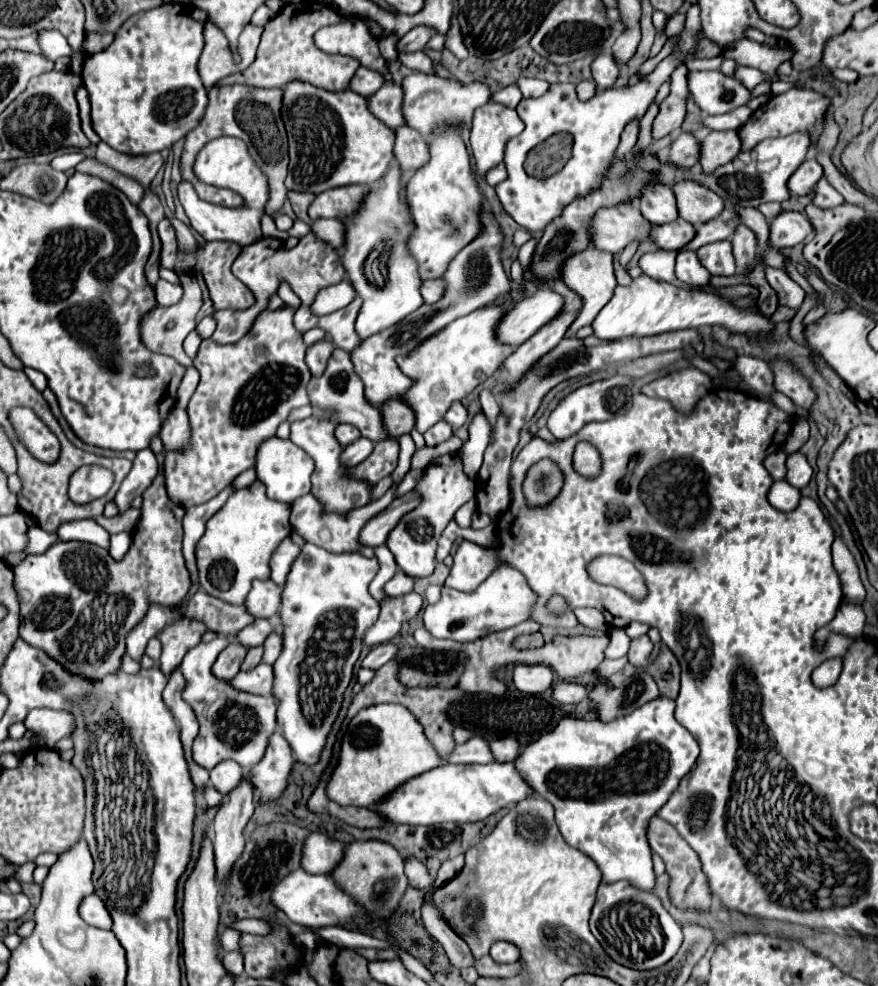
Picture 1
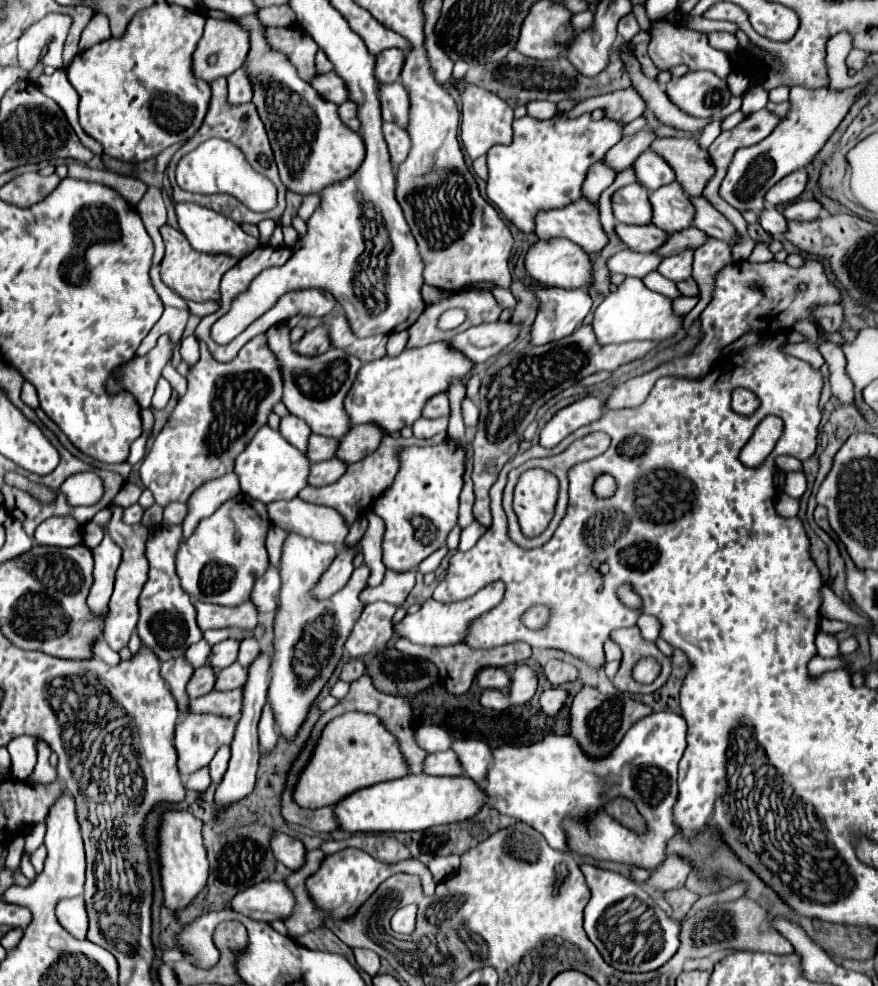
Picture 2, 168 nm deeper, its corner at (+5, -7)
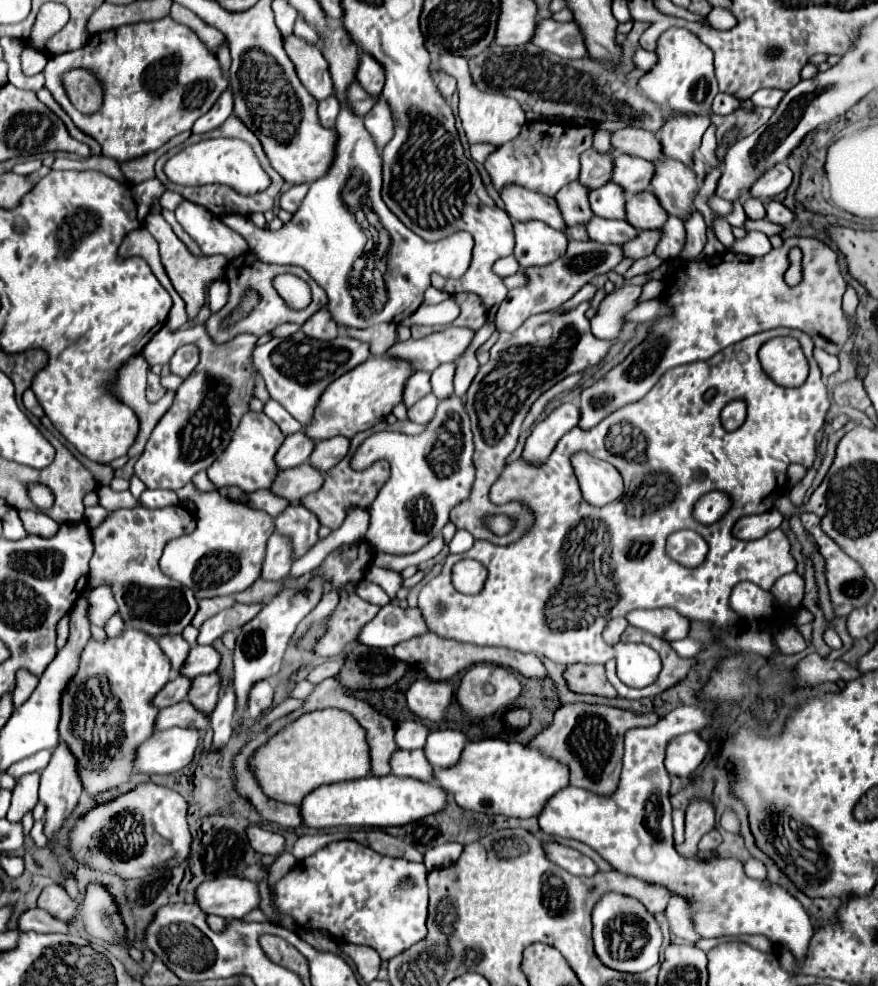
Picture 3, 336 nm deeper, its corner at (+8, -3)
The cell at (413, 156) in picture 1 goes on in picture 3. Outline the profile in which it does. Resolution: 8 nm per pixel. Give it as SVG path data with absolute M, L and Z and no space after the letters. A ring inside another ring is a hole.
M380 96L380 104L376 104L376 108L372 108L372 112L368 112L368 116L364 116L364 126L372 134L378 150L382 150L388 144L388 140L392 138L394 120L392 120L390 108L382 96Z

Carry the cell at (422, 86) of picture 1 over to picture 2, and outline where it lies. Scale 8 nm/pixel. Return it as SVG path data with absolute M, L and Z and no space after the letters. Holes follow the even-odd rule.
M401 82L387 84L381 88L381 110L385 122L395 122L403 130L407 130L409 96L407 96L407 88L403 88Z

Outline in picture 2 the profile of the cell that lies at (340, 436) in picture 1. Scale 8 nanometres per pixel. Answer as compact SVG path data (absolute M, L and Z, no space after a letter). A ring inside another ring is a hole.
M313 434L309 438L309 450L307 456L311 462L331 460L335 456L335 448L339 448L339 438L325 438L319 434Z

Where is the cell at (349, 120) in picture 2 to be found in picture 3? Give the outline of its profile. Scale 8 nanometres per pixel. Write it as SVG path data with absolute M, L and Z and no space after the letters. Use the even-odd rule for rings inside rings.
M330 96L328 100L318 102L318 120L324 128L334 128L338 112L340 112L340 104L334 96Z

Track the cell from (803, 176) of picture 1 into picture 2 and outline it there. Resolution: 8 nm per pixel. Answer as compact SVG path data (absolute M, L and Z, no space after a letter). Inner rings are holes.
M797 170L797 172L791 172L789 176L785 176L783 180L779 180L767 194L765 194L765 202L777 206L777 204L789 204L789 202L795 202L805 186L807 186L807 172L805 170Z

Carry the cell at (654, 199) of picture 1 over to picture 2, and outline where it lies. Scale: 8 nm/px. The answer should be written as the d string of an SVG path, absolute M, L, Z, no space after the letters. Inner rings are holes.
M639 182L619 188L611 200L613 200L613 212L617 222L637 224L637 226L651 224L649 192Z

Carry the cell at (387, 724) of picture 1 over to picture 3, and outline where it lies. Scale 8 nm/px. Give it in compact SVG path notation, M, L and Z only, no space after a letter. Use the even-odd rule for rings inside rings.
M314 710L284 726L250 758L250 772L262 792L272 800L300 804L306 794L322 784L356 780L370 774L366 734L360 724L342 710Z

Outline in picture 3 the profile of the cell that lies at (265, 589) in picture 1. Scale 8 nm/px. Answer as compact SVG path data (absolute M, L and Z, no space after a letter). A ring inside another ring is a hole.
M274 532L268 540L262 578L264 580L280 580L280 578L288 576L292 562L294 562L292 540L288 540L288 536L280 536L278 532Z

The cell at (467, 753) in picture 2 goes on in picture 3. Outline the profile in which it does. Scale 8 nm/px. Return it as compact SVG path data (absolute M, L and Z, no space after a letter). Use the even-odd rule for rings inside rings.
M436 730L428 734L428 740L424 744L424 754L428 756L428 762L432 768L450 768L460 760L460 754L464 750L466 736L458 730Z

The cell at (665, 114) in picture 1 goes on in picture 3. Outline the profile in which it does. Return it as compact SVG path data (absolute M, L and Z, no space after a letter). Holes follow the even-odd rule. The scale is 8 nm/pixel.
M594 150L582 152L580 156L580 176L578 182L588 190L596 190L604 186L612 176L612 154L598 154Z

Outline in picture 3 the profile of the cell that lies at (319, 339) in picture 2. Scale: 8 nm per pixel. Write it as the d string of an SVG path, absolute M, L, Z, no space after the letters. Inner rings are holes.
M320 308L312 318L302 324L302 332L310 338L318 340L332 340L338 336L338 324L332 320L326 308Z

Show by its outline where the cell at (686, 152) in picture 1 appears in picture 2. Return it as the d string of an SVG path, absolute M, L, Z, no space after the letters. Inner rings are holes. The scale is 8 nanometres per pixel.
M651 150L643 152L635 160L633 168L637 172L637 182L641 182L651 192L665 184L671 184L675 180L673 168L661 156L655 156Z

